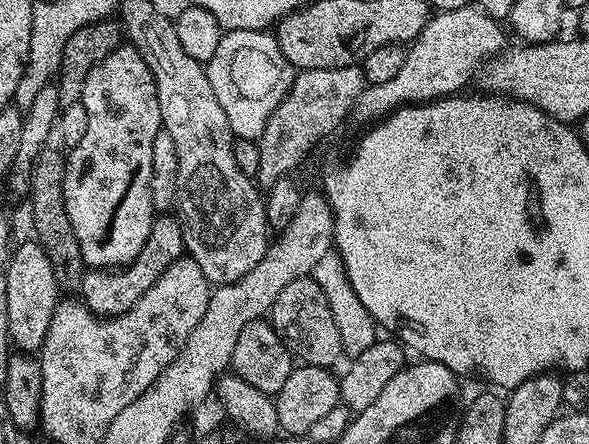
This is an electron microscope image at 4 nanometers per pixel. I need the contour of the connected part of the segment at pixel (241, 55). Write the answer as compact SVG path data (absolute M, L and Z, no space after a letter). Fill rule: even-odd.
M237 29L222 33L217 49L205 64L213 94L234 137L256 141L269 116L281 104L295 79L296 70L285 59L279 42L268 31Z

